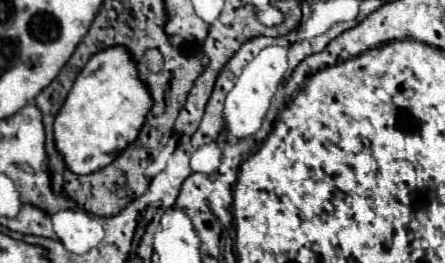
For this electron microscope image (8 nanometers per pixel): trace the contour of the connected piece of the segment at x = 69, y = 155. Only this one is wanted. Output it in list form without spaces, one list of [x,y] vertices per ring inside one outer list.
[[[105,50],[103,54],[95,54],[73,82],[71,92],[55,116],[55,148],[73,174],[91,174],[101,170],[115,160],[115,154],[119,154],[123,146],[135,140],[135,134],[139,134],[149,110],[151,96],[147,94],[147,86],[135,78],[131,58],[127,58],[123,50]]]

